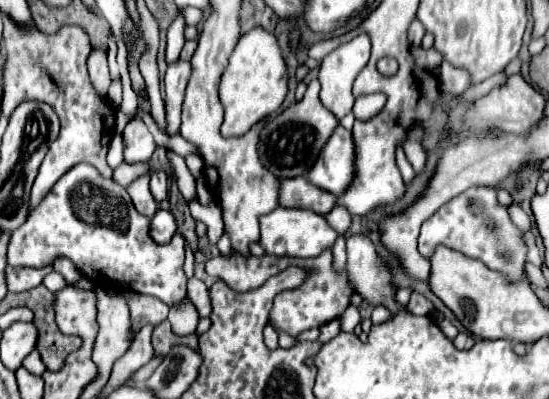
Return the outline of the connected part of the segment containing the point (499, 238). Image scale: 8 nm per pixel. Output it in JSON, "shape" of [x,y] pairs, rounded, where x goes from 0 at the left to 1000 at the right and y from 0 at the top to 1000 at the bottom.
{"shape":[[[854,471],[774,551],[763,586],[763,632],[778,647],[796,612],[811,612],[821,627],[836,627],[854,647],[876,652],[891,677],[913,682],[931,702],[949,702],[956,692],[960,612],[953,602],[953,581],[931,556],[927,516],[913,516],[905,506],[902,471]]]}

